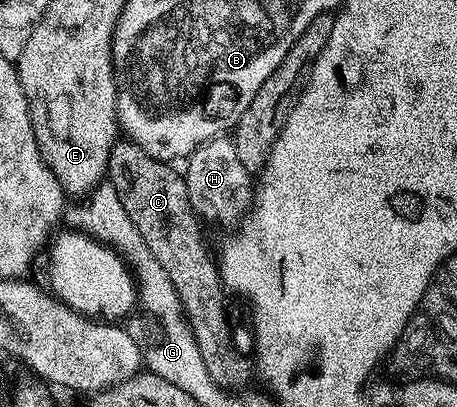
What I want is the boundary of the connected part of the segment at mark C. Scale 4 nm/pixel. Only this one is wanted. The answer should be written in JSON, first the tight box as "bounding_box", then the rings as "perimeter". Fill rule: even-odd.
{"bounding_box":[107,141,255,389],"perimeter":[[[117,141],[114,142],[109,154],[107,183],[115,189],[115,193],[119,193],[119,201],[123,201],[123,209],[127,209],[127,217],[135,221],[135,229],[139,229],[139,237],[147,241],[147,249],[151,249],[155,261],[163,265],[167,277],[171,277],[171,285],[175,285],[175,293],[181,302],[181,312],[189,322],[191,333],[199,345],[199,353],[203,357],[203,365],[207,365],[207,373],[221,387],[237,389],[233,387],[245,384],[250,375],[252,377],[255,365],[250,356],[244,358],[240,349],[233,344],[233,331],[229,328],[229,315],[225,312],[227,288],[221,281],[221,272],[214,252],[212,255],[201,240],[201,227],[197,224],[199,216],[189,200],[185,176],[178,168],[176,171],[173,167],[176,166],[170,165],[164,159],[156,159],[143,153],[139,145],[128,141]]]}

